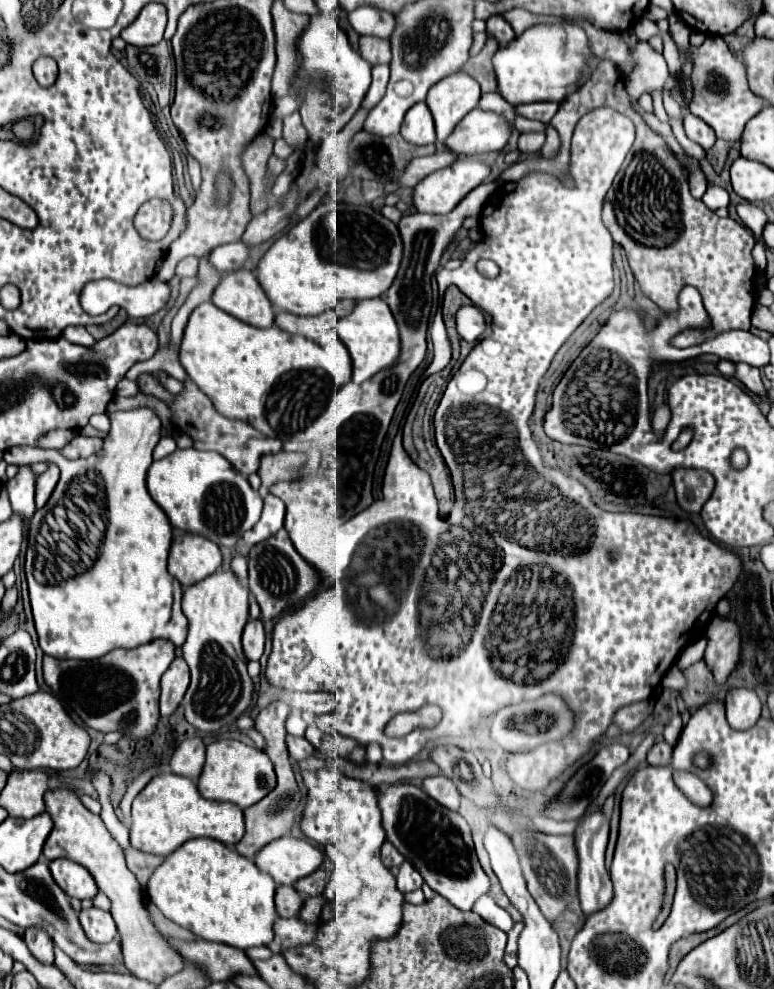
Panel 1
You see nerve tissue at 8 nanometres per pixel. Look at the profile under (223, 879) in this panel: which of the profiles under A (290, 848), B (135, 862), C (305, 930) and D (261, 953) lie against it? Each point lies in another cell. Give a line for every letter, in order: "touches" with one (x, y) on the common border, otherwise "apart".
A: touches (265, 872)
B: touches (152, 873)
C: touches (273, 931)
D: touches (255, 946)

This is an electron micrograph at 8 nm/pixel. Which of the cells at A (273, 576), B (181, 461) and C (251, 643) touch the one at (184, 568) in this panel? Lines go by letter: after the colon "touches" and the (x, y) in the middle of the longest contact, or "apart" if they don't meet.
A: apart
B: touches (204, 537)
C: apart

